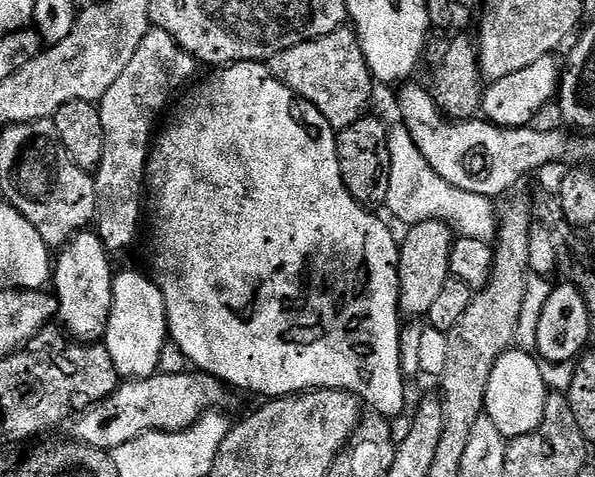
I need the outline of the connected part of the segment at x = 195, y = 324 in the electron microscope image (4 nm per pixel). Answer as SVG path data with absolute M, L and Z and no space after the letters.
M265 62L234 63L213 73L215 75L208 76L203 83L195 82L179 101L178 108L169 112L170 124L157 132L150 156L146 158L148 223L150 219L148 271L166 302L169 338L199 372L213 375L231 388L234 386L254 395L266 395L262 397L297 395L299 391L311 389L347 391L357 395L373 414L397 420L397 415L406 407L408 386L408 380L400 369L403 324L398 323L399 240L394 240L393 233L374 216L377 214L373 210L358 203L348 193L340 173L335 128L308 100L300 99L291 87L285 87L275 79Z

